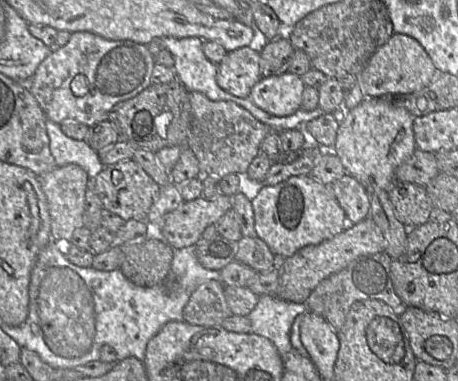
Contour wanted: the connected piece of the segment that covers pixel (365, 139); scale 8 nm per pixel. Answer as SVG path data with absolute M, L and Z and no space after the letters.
M365 97L355 108L343 110L332 148L345 172L358 180L364 188L388 190L396 180L396 169L417 149L413 133L414 117L404 108L393 106L386 97Z

